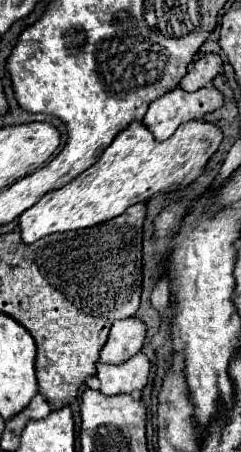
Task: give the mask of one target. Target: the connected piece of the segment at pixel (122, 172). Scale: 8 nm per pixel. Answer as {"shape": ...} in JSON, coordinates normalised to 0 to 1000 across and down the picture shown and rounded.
{"shape":[[[560,268],[527,290],[510,285],[510,294],[494,294],[469,321],[427,334],[386,369],[87,471],[87,529],[129,542],[212,515],[386,502],[502,476],[527,458],[610,445],[651,427],[751,423],[842,383],[909,316],[909,281],[851,268],[759,272],[693,312],[643,312],[627,290],[593,272]]]}

